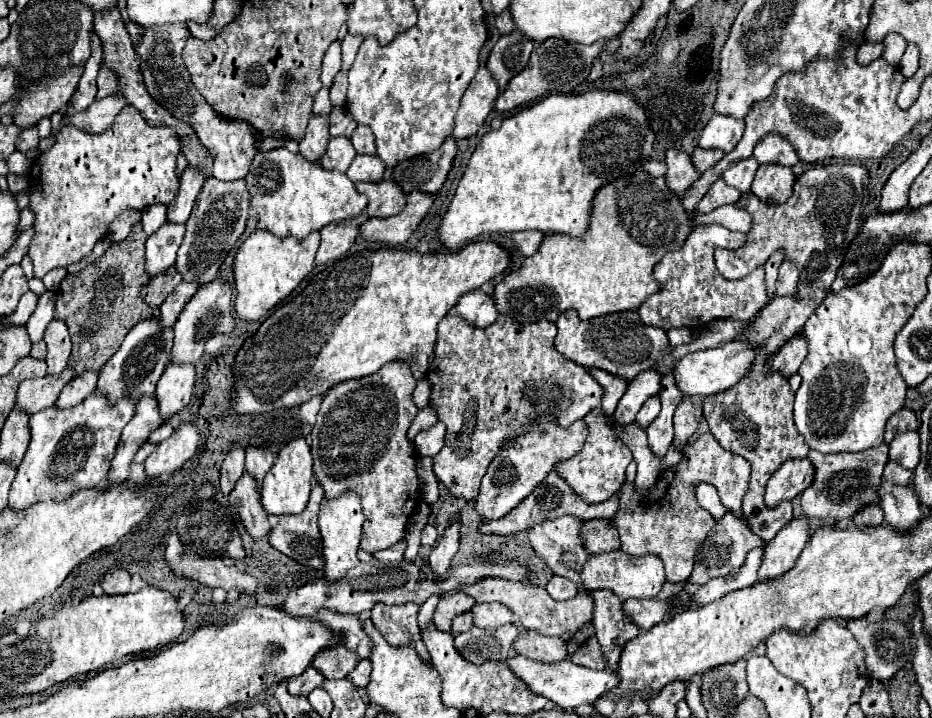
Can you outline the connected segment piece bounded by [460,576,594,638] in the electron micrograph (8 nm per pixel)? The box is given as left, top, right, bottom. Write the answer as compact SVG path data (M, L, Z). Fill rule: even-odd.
M482 578L482 580L476 580L472 584L464 584L460 586L462 592L466 592L468 596L472 596L476 602L502 602L506 604L520 620L522 624L528 628L528 630L534 630L534 632L540 632L544 636L566 636L570 638L576 628L580 628L584 622L592 620L592 596L588 592L580 592L576 598L570 598L570 600L554 600L552 596L548 596L548 592L544 588L538 588L538 586L532 586L532 584L526 584L526 582L510 582L510 580L502 580L502 578Z

